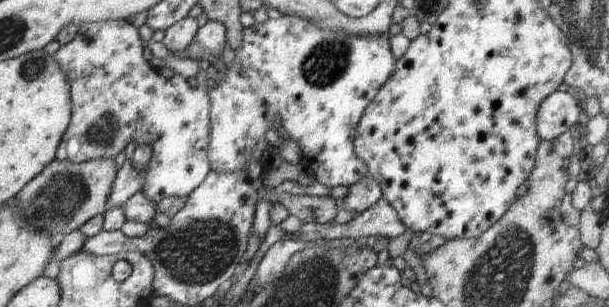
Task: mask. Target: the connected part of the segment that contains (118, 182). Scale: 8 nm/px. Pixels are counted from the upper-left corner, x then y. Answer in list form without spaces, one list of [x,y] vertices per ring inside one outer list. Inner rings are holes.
[[[127,160],[123,166],[118,169],[114,177],[106,203],[106,211],[121,208],[132,195],[135,195],[141,190],[146,173],[147,169],[135,169],[132,161]]]

